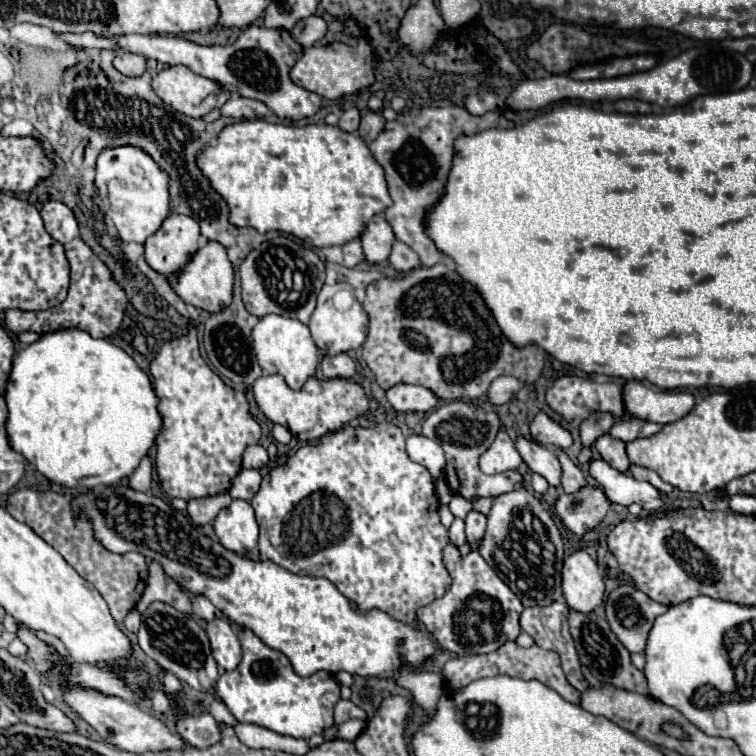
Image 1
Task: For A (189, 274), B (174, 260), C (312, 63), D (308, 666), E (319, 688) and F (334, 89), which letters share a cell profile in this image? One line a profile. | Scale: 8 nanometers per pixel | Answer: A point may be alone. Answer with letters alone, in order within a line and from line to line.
A
B
C F
D
E

